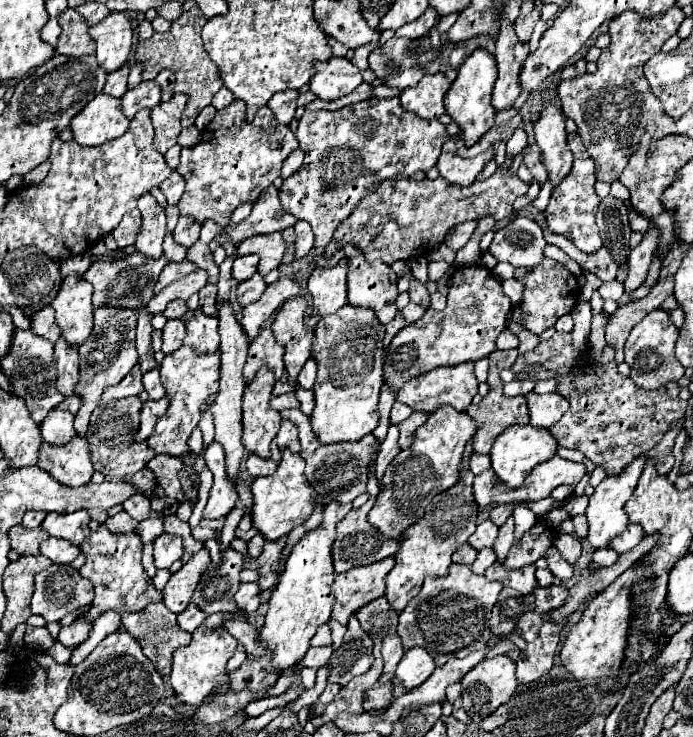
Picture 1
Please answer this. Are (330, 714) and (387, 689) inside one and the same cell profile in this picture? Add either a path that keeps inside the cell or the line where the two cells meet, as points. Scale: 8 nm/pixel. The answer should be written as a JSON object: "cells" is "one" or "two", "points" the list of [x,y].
{"cells":"two","points":[[364,712],[362,700],[365,698],[365,693],[369,691],[371,687],[374,687],[378,682]]}

